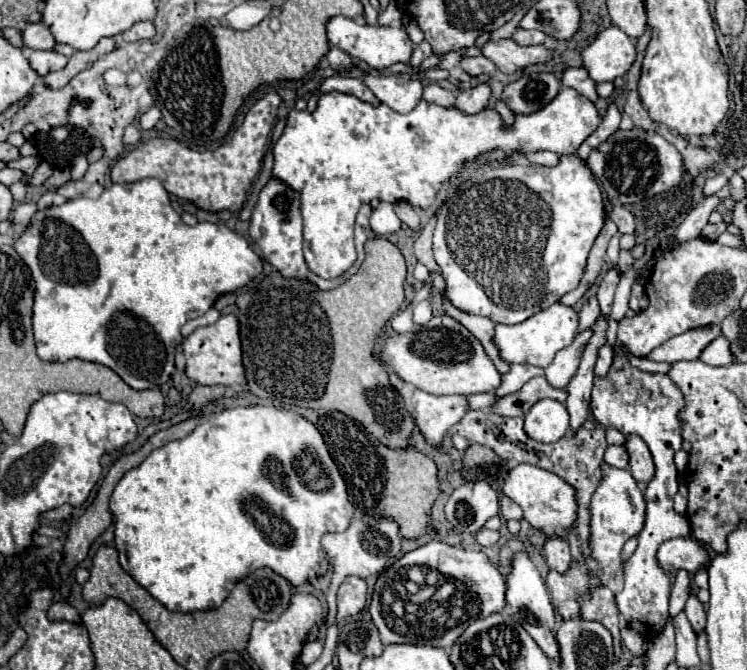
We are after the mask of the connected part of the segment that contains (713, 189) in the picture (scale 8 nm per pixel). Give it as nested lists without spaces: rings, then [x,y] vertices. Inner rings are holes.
[[[717,174],[713,178],[707,178],[705,186],[703,186],[703,196],[717,196],[721,194],[721,190],[727,186],[727,176],[725,174]]]

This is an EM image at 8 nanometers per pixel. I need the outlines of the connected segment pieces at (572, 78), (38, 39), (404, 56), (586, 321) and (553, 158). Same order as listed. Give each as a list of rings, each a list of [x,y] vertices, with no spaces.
[[[569,68],[569,70],[565,70],[561,84],[577,90],[583,96],[587,96],[591,102],[599,100],[597,84],[591,80],[591,76],[589,76],[589,72],[585,72],[585,68]]]
[[[41,22],[25,26],[25,30],[23,30],[23,42],[31,50],[53,50],[55,44],[57,44],[53,40],[53,34],[49,32],[49,28],[45,24],[41,24]]]
[[[333,16],[327,24],[327,38],[329,42],[347,52],[351,58],[367,62],[371,68],[377,70],[385,70],[397,62],[409,64],[411,60],[411,52],[413,52],[413,42],[409,38],[409,34],[405,32],[405,28],[401,26],[359,26],[355,20],[349,20],[345,16]]]
[[[591,296],[591,298],[585,300],[585,304],[579,310],[579,330],[585,330],[585,328],[593,326],[597,316],[601,316],[601,308],[597,304],[597,298]]]
[[[527,152],[527,154],[523,154],[523,158],[527,162],[535,162],[535,164],[543,164],[543,166],[555,166],[559,162],[559,156],[553,152]]]

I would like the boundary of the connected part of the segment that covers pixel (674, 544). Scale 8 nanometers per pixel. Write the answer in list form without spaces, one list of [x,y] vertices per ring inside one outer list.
[[[673,538],[661,544],[657,550],[657,560],[669,574],[675,574],[677,570],[695,574],[701,568],[709,568],[711,556],[695,538]]]

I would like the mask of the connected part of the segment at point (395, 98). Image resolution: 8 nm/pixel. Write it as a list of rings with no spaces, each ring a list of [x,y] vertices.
[[[365,76],[365,86],[379,98],[379,102],[387,104],[391,110],[407,114],[411,112],[423,98],[423,84],[417,78],[409,76]]]

